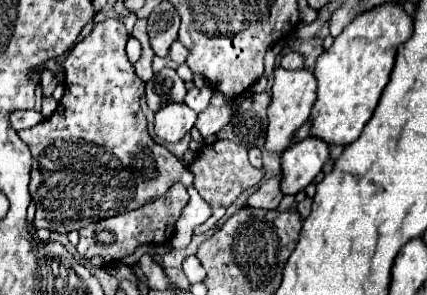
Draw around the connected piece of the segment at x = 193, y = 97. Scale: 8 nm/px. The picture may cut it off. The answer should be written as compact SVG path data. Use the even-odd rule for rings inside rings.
M204 85L204 87L192 87L192 89L186 93L184 103L186 103L188 107L192 107L196 113L200 113L200 111L204 111L204 109L208 107L210 97L212 97L212 89L210 89L208 85Z

